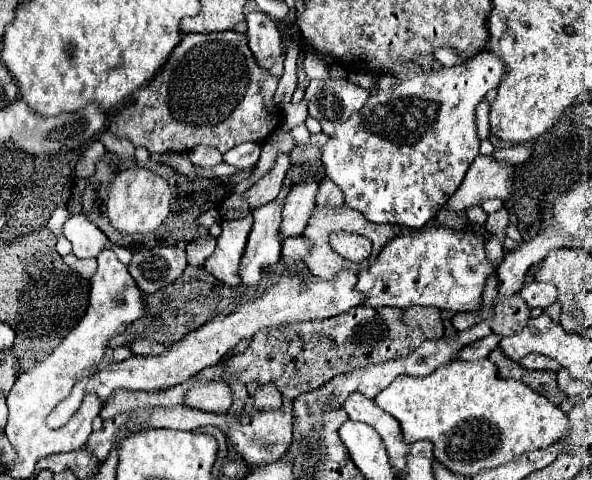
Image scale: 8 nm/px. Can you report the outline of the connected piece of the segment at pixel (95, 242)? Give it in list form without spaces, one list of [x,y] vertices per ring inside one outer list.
[[[74,214],[66,224],[64,224],[64,236],[72,242],[74,254],[78,258],[96,258],[100,248],[110,248],[118,254],[118,258],[124,264],[130,264],[132,252],[128,248],[122,248],[106,238],[106,234],[92,224],[84,214]]]

